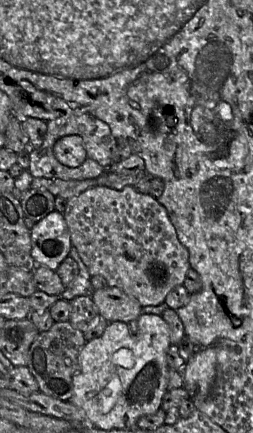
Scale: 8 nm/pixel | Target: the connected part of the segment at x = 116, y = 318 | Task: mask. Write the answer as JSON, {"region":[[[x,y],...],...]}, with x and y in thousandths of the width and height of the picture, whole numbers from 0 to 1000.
{"region":[[[466,663],[368,670],[356,684],[387,725],[427,744],[514,744],[561,725],[565,707]]]}

